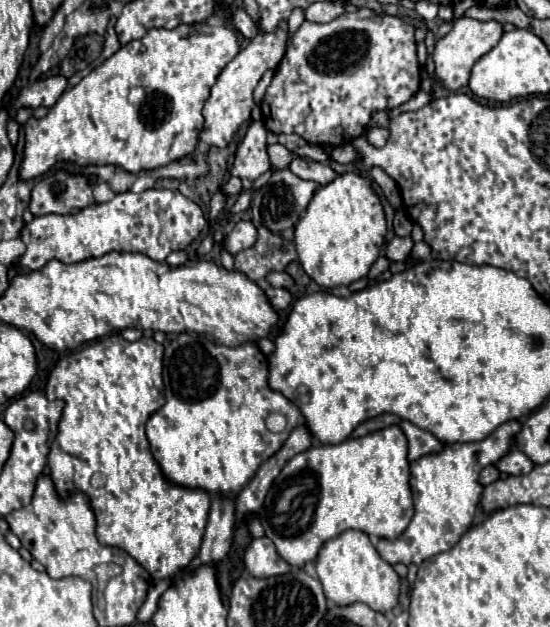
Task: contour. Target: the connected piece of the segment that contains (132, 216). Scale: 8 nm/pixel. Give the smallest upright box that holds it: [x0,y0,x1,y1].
[19,188,207,270]

